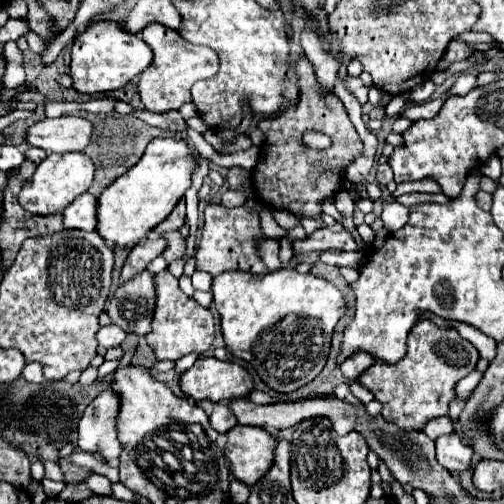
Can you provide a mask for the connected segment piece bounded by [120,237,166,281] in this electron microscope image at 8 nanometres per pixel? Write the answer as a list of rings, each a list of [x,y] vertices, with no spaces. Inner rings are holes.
[[[156,237],[156,239],[150,239],[148,241],[142,241],[140,245],[134,245],[124,267],[122,267],[122,281],[128,281],[132,279],[134,275],[138,275],[140,271],[144,271],[148,267],[148,263],[152,259],[156,259],[158,255],[162,255],[166,249],[166,241],[164,237]]]

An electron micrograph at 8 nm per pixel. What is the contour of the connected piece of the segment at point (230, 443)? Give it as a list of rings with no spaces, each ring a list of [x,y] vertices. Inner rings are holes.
[[[234,425],[226,433],[224,457],[234,479],[244,485],[254,485],[274,461],[276,439],[260,427]]]

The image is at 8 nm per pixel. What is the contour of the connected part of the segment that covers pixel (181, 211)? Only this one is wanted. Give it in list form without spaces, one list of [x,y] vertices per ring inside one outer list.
[[[180,199],[176,209],[160,225],[156,225],[156,233],[162,235],[168,231],[178,231],[184,223],[186,223],[186,205],[184,205],[184,199]]]

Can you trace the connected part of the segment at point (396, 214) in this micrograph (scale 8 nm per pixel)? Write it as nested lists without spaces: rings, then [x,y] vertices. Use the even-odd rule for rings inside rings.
[[[398,201],[386,203],[386,205],[384,205],[384,211],[382,211],[382,221],[384,221],[386,231],[394,233],[394,231],[398,231],[400,227],[404,227],[406,221],[408,221],[408,213],[410,213],[408,207],[400,205]]]

